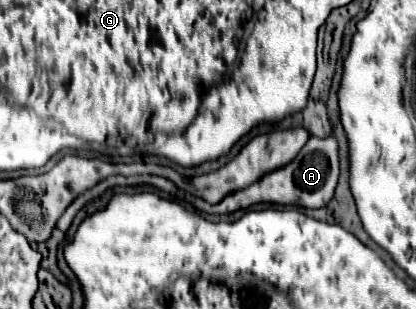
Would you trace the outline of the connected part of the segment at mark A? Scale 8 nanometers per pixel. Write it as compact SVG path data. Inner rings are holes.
M333 136L329 138L309 138L303 150L287 166L263 176L259 182L251 184L247 190L239 190L227 196L223 202L213 206L213 214L227 214L241 208L249 208L257 202L275 202L275 204L295 204L305 208L325 206L335 192L339 180L339 144Z

